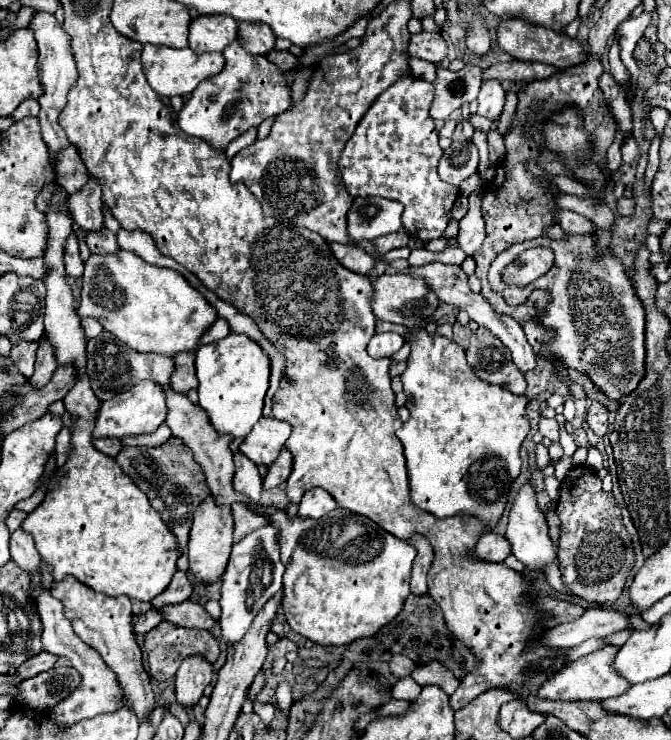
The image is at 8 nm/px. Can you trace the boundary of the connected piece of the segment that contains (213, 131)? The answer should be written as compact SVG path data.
M239 42L227 46L227 50L223 50L223 56L223 70L203 80L177 116L177 124L185 134L207 140L215 150L221 150L221 146L227 146L239 134L247 132L253 126L257 128L265 118L287 110L287 106L291 104L291 92L283 82L281 70L275 68L265 56L245 52Z

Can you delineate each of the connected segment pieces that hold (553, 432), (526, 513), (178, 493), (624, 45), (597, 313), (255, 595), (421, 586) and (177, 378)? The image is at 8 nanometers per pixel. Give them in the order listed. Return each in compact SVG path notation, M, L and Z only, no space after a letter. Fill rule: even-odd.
M541 418L539 420L539 432L549 438L549 440L557 440L559 438L559 424L555 420L549 420L549 418Z
M525 484L521 488L521 492L517 494L513 508L509 512L509 524L507 524L507 534L505 538L511 544L511 552L517 560L521 560L525 564L527 570L535 570L539 574L545 574L545 568L549 564L555 562L557 558L557 544L551 540L549 536L549 526L545 520L545 514L537 508L537 500L535 500L535 490L531 484Z
M171 436L163 446L157 448L123 448L115 460L121 470L137 484L137 488L147 494L151 506L161 514L165 526L175 534L177 550L183 552L189 540L193 512L211 494L201 466L193 460L191 448L183 440Z
M641 14L639 18L627 18L623 24L619 24L617 28L617 34L619 34L619 42L621 42L621 62L625 64L625 68L629 70L631 78L637 80L639 76L639 68L635 64L635 58L633 58L633 50L639 42L639 38L643 36L643 30L647 28L651 20L651 14Z
M567 234L565 240L527 240L503 250L493 260L487 278L491 290L501 294L509 306L523 304L535 288L547 288L553 302L547 314L539 318L539 324L555 328L557 336L539 352L539 356L547 360L559 358L567 368L589 374L599 390L607 394L607 398L621 400L635 390L635 384L639 384L639 378L643 378L643 304L639 304L639 298L635 298L631 278L625 274L621 262L607 252L601 258L595 258L593 248L595 240L591 234ZM533 246L547 246L553 250L555 262L549 272L527 286L503 284L501 270L505 264L511 262L519 252Z
M263 526L251 534L247 534L241 542L233 544L233 552L223 574L221 586L221 640L225 644L237 644L243 640L245 632L251 626L251 620L259 612L259 608L281 590L285 566L279 562L279 530L275 526Z
M411 534L407 540L411 546L417 548L417 558L411 568L411 592L425 594L427 592L427 572L433 562L433 548L421 534Z
M179 352L173 356L175 360L175 370L171 374L171 386L179 392L187 392L191 388L197 388L197 378L195 378L195 356L193 352Z

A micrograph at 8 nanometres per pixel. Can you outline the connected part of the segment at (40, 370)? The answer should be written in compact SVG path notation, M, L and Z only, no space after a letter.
M47 340L39 342L39 350L37 350L37 362L35 362L35 372L29 378L33 388L43 388L47 386L47 382L51 380L53 372L55 372L55 358L51 354L51 344Z

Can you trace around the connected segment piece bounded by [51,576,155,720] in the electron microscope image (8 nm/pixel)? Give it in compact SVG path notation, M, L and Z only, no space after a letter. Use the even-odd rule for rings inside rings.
M65 576L51 588L51 594L59 598L65 606L65 616L69 618L75 634L93 650L101 654L105 664L117 674L123 688L125 700L131 704L131 710L141 720L155 708L155 692L149 674L141 662L141 650L131 632L131 600L127 596L107 596L91 590L75 576Z

